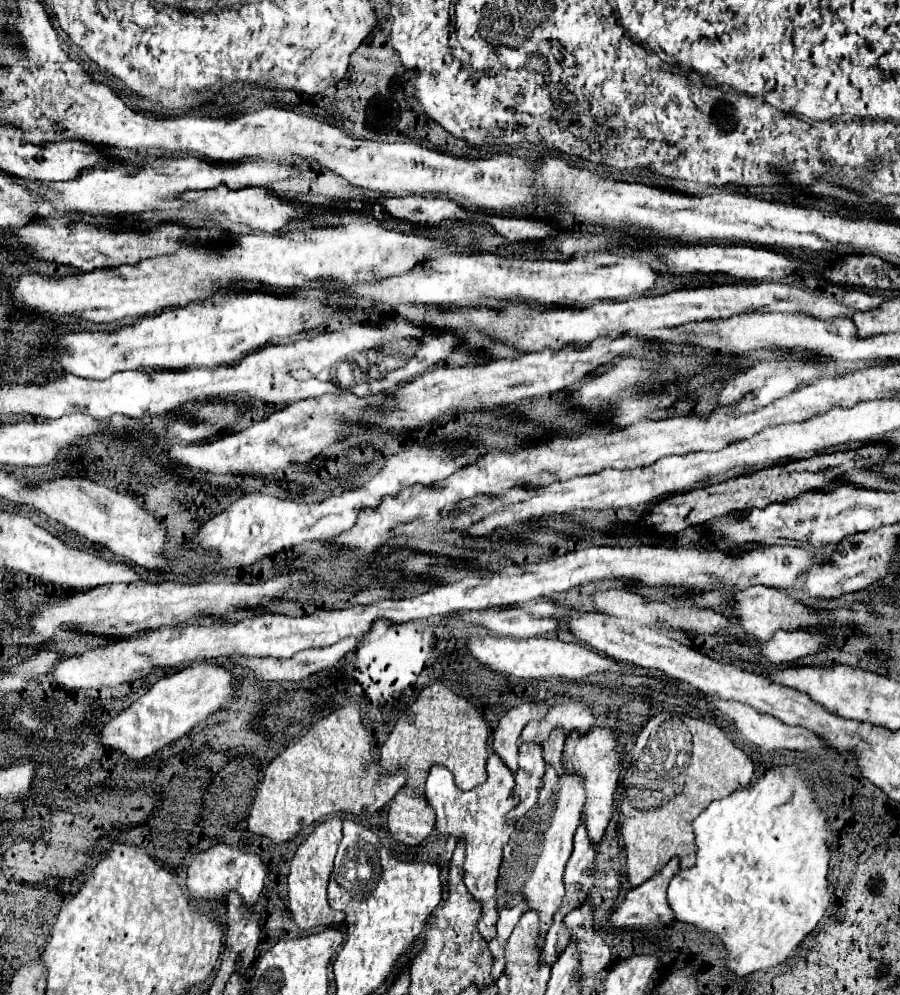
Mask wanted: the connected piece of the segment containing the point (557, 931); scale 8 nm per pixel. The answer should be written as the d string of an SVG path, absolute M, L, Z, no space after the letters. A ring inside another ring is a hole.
M552 923L552 927L548 929L546 937L544 937L544 947L542 947L542 961L554 965L556 957L560 955L562 951L562 943L566 945L570 939L570 929L566 925L556 925ZM558 951L558 955L556 955Z

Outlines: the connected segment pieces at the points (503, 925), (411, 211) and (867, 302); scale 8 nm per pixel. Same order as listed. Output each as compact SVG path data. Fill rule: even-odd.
M520 901L514 907L504 907L500 909L498 921L496 921L496 939L494 945L488 945L490 953L494 955L494 967L492 967L492 977L498 979L498 975L504 971L504 945L508 941L508 937L512 935L512 929L516 927L516 921L522 917L522 913L528 909L528 901Z
M388 197L380 199L390 217L406 219L410 223L422 223L436 227L442 219L458 217L466 219L462 207L450 199L432 199L432 197Z
M848 287L844 293L844 303L858 309L858 311L868 311L872 307L878 307L882 303L882 295L868 295L860 289Z

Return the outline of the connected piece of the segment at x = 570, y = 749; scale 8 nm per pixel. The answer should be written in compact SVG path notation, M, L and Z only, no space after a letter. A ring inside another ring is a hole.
M596 727L592 731L580 733L572 731L566 737L564 745L564 757L562 763L568 771L584 773L586 777L586 805L582 811L582 817L588 825L588 837L592 843L598 843L604 835L604 829L612 817L612 805L614 805L614 791L618 787L618 779L622 773L622 757L618 753L618 735L612 729Z

